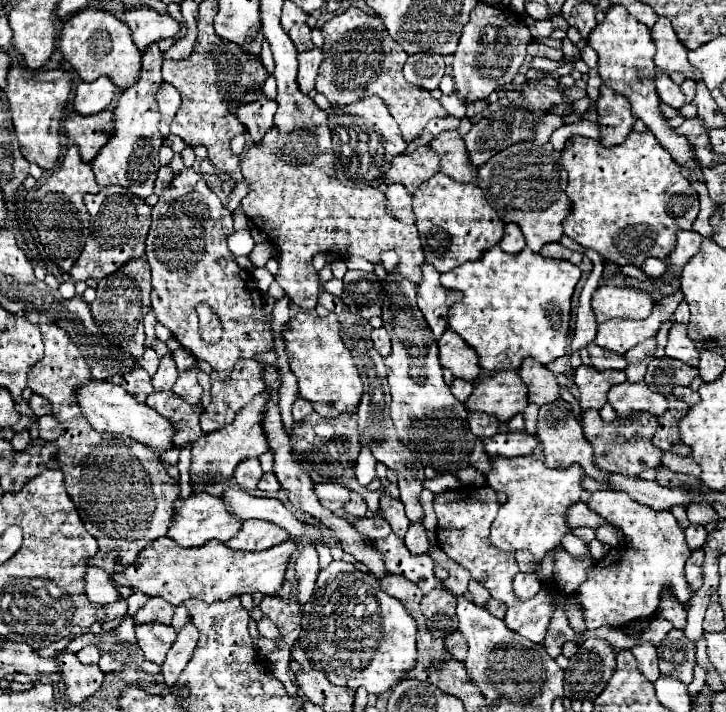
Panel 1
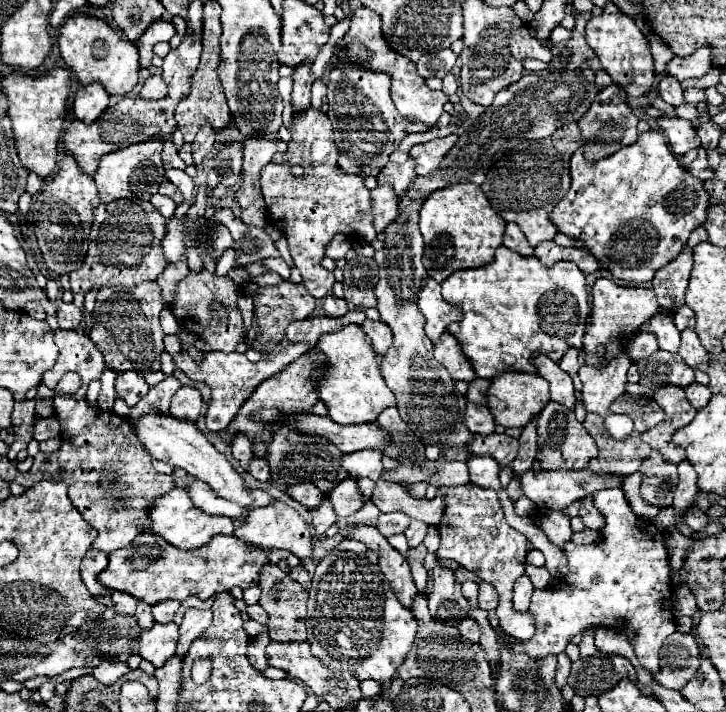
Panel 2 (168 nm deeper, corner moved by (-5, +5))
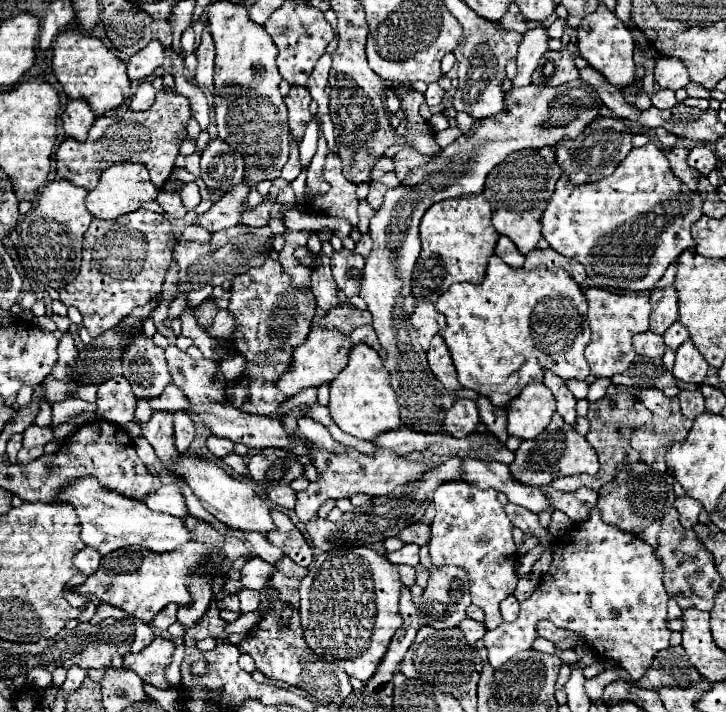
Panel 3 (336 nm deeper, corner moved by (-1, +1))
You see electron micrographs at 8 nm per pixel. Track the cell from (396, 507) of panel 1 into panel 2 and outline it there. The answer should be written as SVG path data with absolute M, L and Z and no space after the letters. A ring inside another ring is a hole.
M410 522L410 526L404 530L404 536L408 538L410 548L416 548L424 540L426 530L428 530L428 524L424 524L424 522Z

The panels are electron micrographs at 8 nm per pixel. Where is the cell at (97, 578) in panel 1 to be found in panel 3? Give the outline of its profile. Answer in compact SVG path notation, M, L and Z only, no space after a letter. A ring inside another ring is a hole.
M86 546L74 556L74 566L86 576L92 576L98 570L98 562L100 562L100 554L96 554L92 546Z

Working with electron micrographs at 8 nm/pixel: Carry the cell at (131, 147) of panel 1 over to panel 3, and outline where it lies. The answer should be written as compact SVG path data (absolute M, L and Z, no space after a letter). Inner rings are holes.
M116 164L116 166L110 166L108 170L104 170L98 186L92 192L88 192L86 208L94 218L116 220L122 214L138 210L142 206L142 202L154 200L156 196L158 196L158 190L150 182L150 174L148 174L146 166L142 166L142 164Z

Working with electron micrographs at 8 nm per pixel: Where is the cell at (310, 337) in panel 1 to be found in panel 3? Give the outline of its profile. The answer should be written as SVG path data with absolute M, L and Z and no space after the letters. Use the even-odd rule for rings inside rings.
M358 344L350 352L348 366L340 372L340 376L330 386L330 414L338 428L346 434L352 434L360 440L374 442L382 432L398 430L402 426L396 392L390 386L388 370L376 350L366 344Z

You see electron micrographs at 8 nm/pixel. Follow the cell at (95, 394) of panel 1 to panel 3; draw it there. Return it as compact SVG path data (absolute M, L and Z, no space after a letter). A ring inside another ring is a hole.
M182 454L178 458L178 462L172 466L172 472L182 476L186 480L186 484L192 488L192 492L198 496L202 506L210 514L214 514L220 522L224 522L226 526L240 530L240 532L262 532L262 534L276 530L272 516L270 516L270 506L260 496L254 494L250 484L232 478L216 464L202 460L198 456L184 456Z

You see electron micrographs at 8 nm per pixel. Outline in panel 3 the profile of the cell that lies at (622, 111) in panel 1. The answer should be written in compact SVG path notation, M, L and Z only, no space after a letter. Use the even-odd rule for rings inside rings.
M598 118L576 140L558 142L556 160L562 168L562 174L566 174L568 180L574 186L578 186L578 184L588 184L588 182L598 182L610 176L630 150L632 150L632 134L626 128L626 124L616 118Z

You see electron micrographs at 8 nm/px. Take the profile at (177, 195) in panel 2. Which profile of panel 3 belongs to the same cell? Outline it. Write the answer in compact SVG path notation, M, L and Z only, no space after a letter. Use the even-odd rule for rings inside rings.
M160 190L156 202L164 208L164 212L166 212L170 218L184 218L184 216L186 216L186 208L184 208L178 192Z

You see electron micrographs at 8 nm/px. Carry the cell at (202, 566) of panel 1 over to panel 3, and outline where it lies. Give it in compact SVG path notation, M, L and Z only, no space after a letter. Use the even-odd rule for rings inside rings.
M188 542L164 554L144 550L142 546L128 546L128 548L114 550L108 556L102 556L98 570L92 576L88 576L82 586L74 588L74 592L94 594L98 600L122 608L128 616L134 616L150 624L152 618L170 602L178 606L186 606L188 602L192 602L190 592L184 584L186 574L206 560L210 562L212 568L216 568L222 562L222 556L218 554L218 548L202 542Z

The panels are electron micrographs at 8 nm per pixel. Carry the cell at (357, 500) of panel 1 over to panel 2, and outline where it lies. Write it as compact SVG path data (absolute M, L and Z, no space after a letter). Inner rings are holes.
M346 478L342 480L330 494L328 500L334 506L334 512L338 516L350 516L356 514L364 506L364 496L358 490L358 480L356 478Z

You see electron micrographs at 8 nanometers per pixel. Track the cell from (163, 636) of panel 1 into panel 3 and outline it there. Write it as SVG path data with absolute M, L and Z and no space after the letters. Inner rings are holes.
M154 638L150 646L146 646L138 654L124 656L124 668L134 670L146 684L152 684L160 690L168 690L168 680L164 676L166 666L172 662L174 644L166 638Z

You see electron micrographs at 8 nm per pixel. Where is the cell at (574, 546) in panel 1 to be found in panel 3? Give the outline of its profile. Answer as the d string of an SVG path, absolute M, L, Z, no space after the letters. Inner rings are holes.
M592 508L588 520L574 524L568 534L554 540L550 570L540 578L534 594L520 604L520 616L510 624L502 622L496 630L486 632L482 640L488 650L492 668L498 668L508 662L518 650L532 648L532 642L536 638L536 622L544 618L554 622L558 628L578 632L598 654L598 658L614 660L624 670L628 670L632 680L640 680L652 664L656 652L668 648L670 630L666 626L666 606L668 594L662 584L662 562L656 558L654 548L638 540L634 534L626 534L614 526L604 524L600 510Z

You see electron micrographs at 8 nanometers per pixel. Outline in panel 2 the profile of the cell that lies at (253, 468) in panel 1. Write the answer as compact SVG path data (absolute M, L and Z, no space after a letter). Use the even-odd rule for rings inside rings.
M238 436L238 438L232 440L230 448L232 448L232 456L234 456L234 458L240 462L240 466L246 470L248 464L252 462L252 458L254 458L254 452L252 452L252 444L250 444L250 440L248 440L246 436Z

